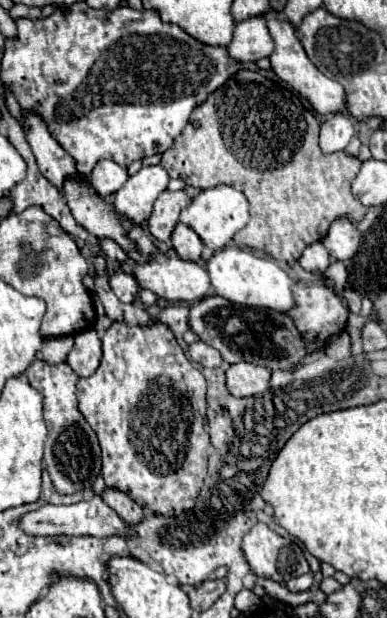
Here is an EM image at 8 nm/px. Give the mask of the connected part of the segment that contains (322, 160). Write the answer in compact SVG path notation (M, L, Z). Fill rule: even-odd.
M248 69L234 73L192 111L184 131L162 155L162 165L172 179L192 179L184 181L190 187L210 189L230 185L242 191L250 203L250 221L234 235L234 241L240 247L262 251L276 261L298 261L308 245L326 237L334 219L352 217L360 221L366 213L364 205L360 205L350 193L350 181L360 171L360 159L344 151L324 155L318 147L318 121L304 107L300 95L286 85Z

